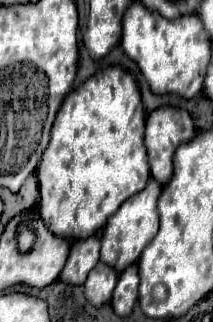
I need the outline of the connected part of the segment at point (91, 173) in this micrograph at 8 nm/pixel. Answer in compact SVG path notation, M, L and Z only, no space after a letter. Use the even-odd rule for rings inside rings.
M107 68L91 76L85 84L73 90L55 118L55 128L51 130L51 144L47 152L43 152L43 160L37 168L39 180L39 214L47 224L53 236L69 238L69 240L85 240L95 236L101 228L105 228L111 214L131 198L141 192L151 174L147 164L147 148L143 144L145 132L145 108L141 104L141 94L131 78L121 68Z

